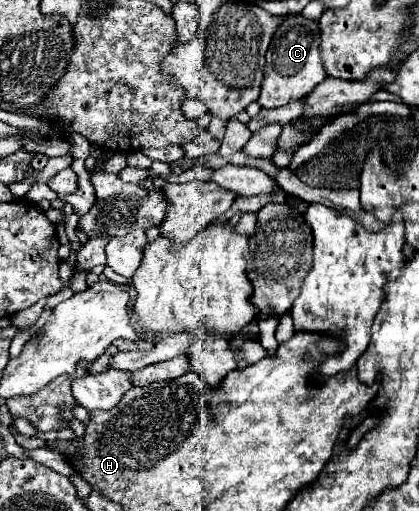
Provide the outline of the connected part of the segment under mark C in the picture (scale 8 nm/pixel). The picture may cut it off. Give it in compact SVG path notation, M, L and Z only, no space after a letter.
M303 16L287 18L275 32L275 38L267 50L267 64L263 70L261 94L259 94L257 102L261 104L261 108L279 108L291 100L299 100L299 98L307 96L325 78L327 78L327 74L323 74L323 66L319 62L317 22L307 20Z

